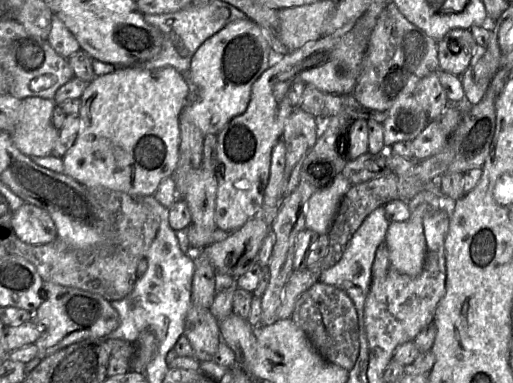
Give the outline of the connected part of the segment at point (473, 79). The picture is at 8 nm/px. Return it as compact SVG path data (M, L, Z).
M478 45L469 66L460 76L465 96L472 105L482 100L494 76L491 75L491 70L489 69L490 58L491 54L487 47Z

